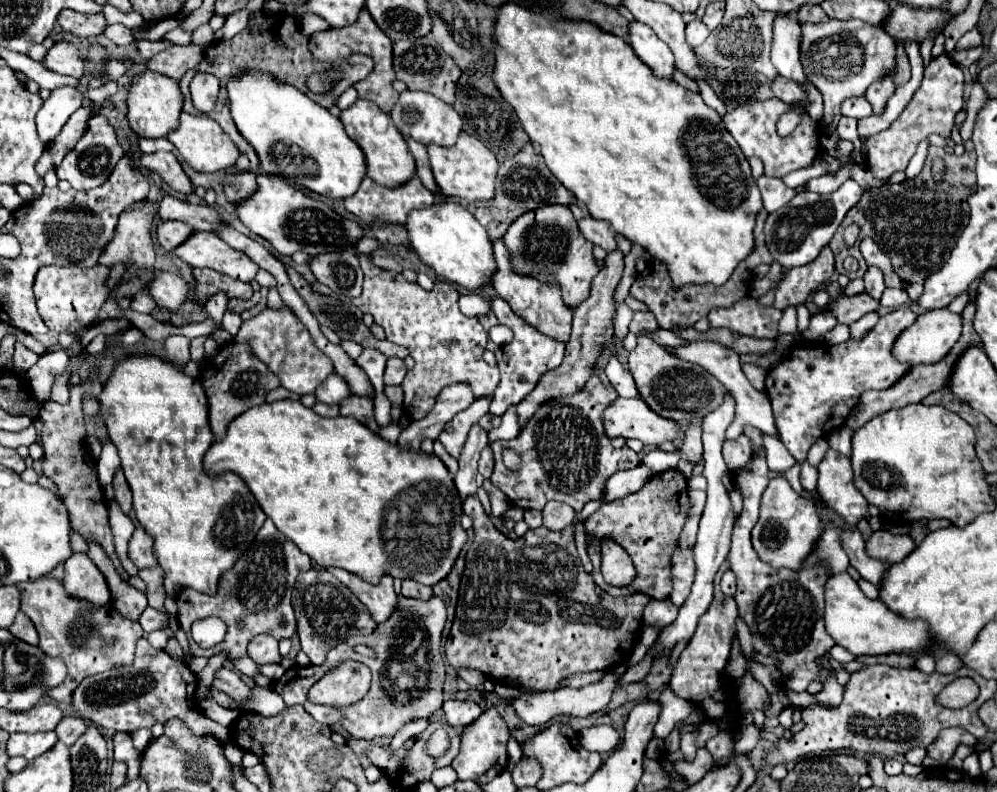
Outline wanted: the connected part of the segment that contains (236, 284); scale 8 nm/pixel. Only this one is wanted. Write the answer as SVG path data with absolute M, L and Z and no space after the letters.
M193 269L193 277L197 279L197 299L201 303L207 301L207 297L211 297L217 291L223 291L229 297L243 297L243 299L249 299L253 295L253 289L249 283L237 281L213 269Z

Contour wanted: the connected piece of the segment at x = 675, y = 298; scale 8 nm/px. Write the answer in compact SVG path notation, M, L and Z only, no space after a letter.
M761 209L759 215L757 215L757 221L755 221L755 247L749 253L749 257L737 265L737 269L733 271L733 275L729 277L729 281L725 285L721 285L721 287L715 287L715 285L683 285L683 287L677 289L673 285L671 277L669 277L667 265L657 261L657 259L651 259L649 267L645 271L641 271L635 279L635 283L631 285L631 291L629 291L631 297L647 303L651 313L657 317L659 327L663 327L663 329L673 329L677 325L695 325L711 309L729 307L729 305L737 303L739 299L747 297L747 293L749 293L749 283L751 283L751 277L753 277L753 269L761 263L769 263L769 265L773 263L773 259L769 257L769 251L765 249L765 239L763 239L765 217L767 217L767 211Z

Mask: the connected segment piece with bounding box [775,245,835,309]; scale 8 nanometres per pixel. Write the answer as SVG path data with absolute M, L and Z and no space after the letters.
M827 245L821 249L815 261L803 267L793 267L783 275L775 291L775 307L785 309L787 305L803 303L807 295L813 293L813 289L829 281L833 271L835 271L835 257Z

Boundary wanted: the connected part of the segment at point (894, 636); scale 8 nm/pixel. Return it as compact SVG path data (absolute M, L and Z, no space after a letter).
M849 573L831 575L825 583L825 629L833 641L853 655L889 655L925 651L929 629L923 621L905 621L891 613L879 599L869 599Z

